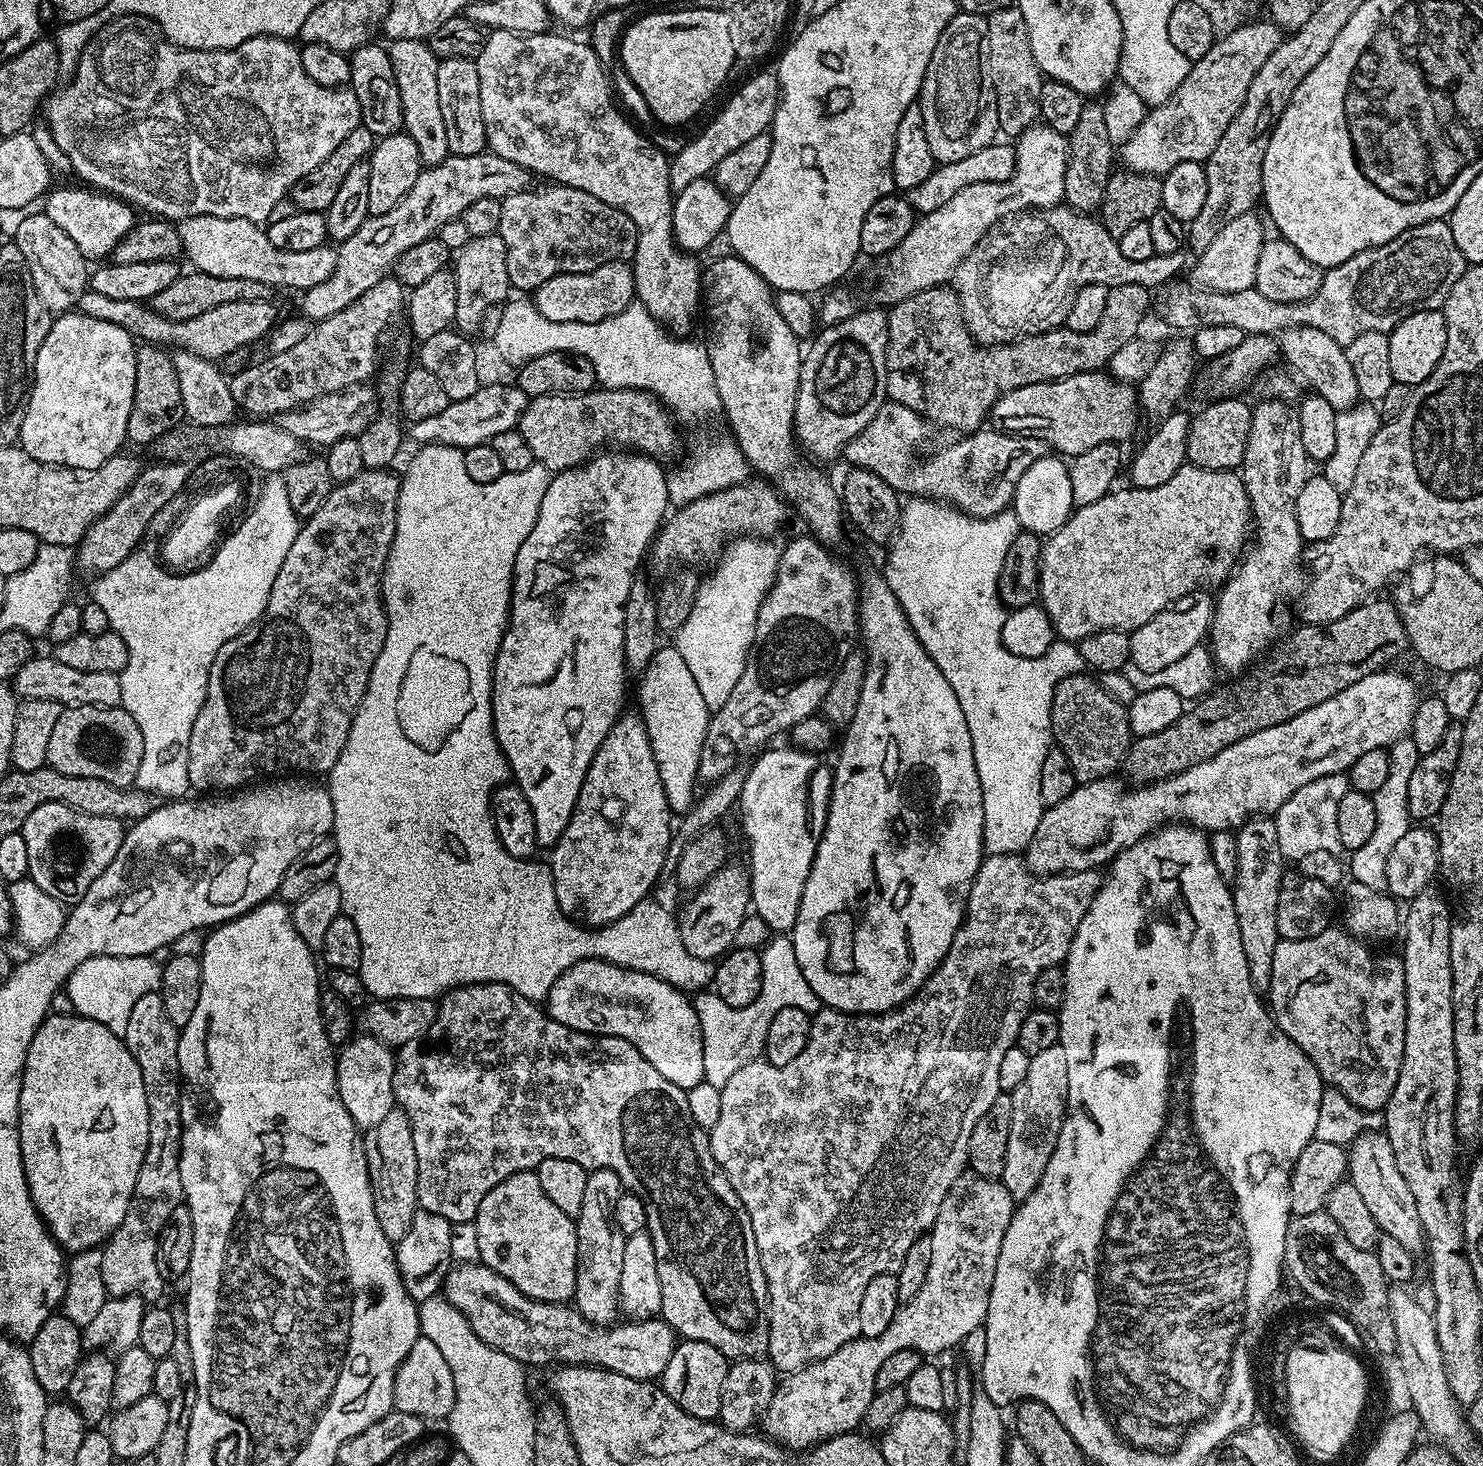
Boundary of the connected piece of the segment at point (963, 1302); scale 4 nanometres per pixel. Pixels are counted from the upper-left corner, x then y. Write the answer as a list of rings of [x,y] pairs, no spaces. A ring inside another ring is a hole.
[[[965,1170],[958,1182],[950,1186],[950,1194],[946,1194],[946,1202],[942,1202],[942,1210],[938,1210],[938,1218],[932,1223],[930,1270],[926,1270],[926,1282],[922,1282],[922,1290],[918,1290],[918,1294],[914,1294],[912,1300],[901,1303],[890,1326],[886,1326],[882,1334],[874,1338],[857,1338],[846,1342],[846,1346],[834,1350],[834,1354],[814,1360],[796,1372],[787,1373],[777,1383],[768,1408],[762,1415],[765,1430],[778,1443],[785,1444],[788,1448],[804,1448],[803,1450],[812,1450],[825,1441],[833,1440],[835,1436],[856,1432],[864,1424],[866,1410],[876,1397],[875,1378],[878,1376],[878,1370],[890,1354],[900,1350],[939,1354],[960,1346],[971,1331],[983,1325],[988,1313],[998,1254],[1002,1250],[1002,1238],[1006,1238],[1006,1228],[1010,1226],[1013,1211],[1012,1195],[1003,1182],[991,1176],[980,1176],[977,1172]]]

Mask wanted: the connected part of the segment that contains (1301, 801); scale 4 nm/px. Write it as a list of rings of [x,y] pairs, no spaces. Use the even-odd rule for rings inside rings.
[[[1336,772],[1332,776],[1310,782],[1285,802],[1279,810],[1276,824],[1276,838],[1285,861],[1298,862],[1306,858],[1306,854],[1317,850],[1335,853],[1341,851],[1338,838],[1338,802],[1342,802],[1349,790],[1347,775]]]

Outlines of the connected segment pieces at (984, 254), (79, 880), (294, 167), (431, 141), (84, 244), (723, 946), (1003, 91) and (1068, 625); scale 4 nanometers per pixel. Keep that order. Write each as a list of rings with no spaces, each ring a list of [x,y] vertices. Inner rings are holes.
[[[1053,206],[1051,208],[1038,208],[1035,210],[1025,210],[1019,214],[1013,215],[1007,222],[996,226],[992,231],[985,233],[983,237],[967,253],[965,253],[960,264],[954,271],[954,296],[958,301],[958,312],[962,317],[963,327],[967,335],[971,337],[977,345],[980,346],[999,346],[1009,342],[1015,342],[1021,338],[1032,336],[1042,336],[1046,332],[1053,332],[1061,327],[1068,319],[1070,306],[1074,306],[1074,300],[1079,294],[1080,289],[1085,288],[1094,280],[1094,271],[1097,271],[1101,265],[1099,257],[1102,255],[1101,241],[1110,237],[1105,231],[1103,223],[1095,215],[1081,214],[1073,207]]]
[[[46,802],[46,806],[38,806],[38,810],[26,818],[22,831],[26,838],[26,850],[30,854],[28,876],[36,883],[38,890],[61,902],[75,902],[86,894],[90,882],[94,882],[94,878],[98,878],[106,866],[110,866],[118,854],[118,846],[122,846],[126,828],[112,816],[95,816],[58,802]]]
[[[116,18],[105,23],[82,50],[76,64],[78,79],[74,90],[69,90],[68,95],[64,95],[63,100],[58,102],[62,105],[62,114],[66,122],[71,122],[76,127],[76,132],[80,135],[80,144],[84,144],[84,152],[88,152],[88,156],[93,156],[95,160],[104,160],[111,154],[131,162],[137,169],[147,172],[151,180],[156,180],[162,186],[166,186],[166,190],[177,193],[180,201],[187,207],[189,204],[192,207],[189,209],[195,215],[237,216],[263,225],[277,211],[275,208],[279,206],[280,199],[289,195],[294,182],[310,174],[310,170],[322,166],[322,162],[330,158],[334,146],[338,146],[338,142],[342,142],[346,134],[361,127],[360,107],[356,95],[350,90],[318,86],[318,82],[314,82],[314,78],[310,78],[310,74],[302,70],[300,48],[292,45],[295,43],[291,39],[282,36],[259,36],[242,42],[236,48],[215,48],[213,52],[207,52],[197,48],[177,48],[155,31],[147,32],[136,24],[139,23],[132,18]],[[92,80],[100,80],[100,84],[92,88]]]
[[[393,40],[387,45],[394,66],[394,82],[398,82],[398,98],[402,102],[403,131],[414,138],[421,165],[442,163],[450,155],[446,142],[446,122],[442,122],[442,105],[438,102],[438,61],[423,40]]]
[[[56,188],[47,193],[42,204],[44,215],[50,218],[57,226],[62,226],[66,234],[82,250],[86,258],[92,256],[111,257],[114,246],[128,233],[134,223],[133,209],[123,201],[101,191],[90,192],[86,188]]]
[[[732,868],[728,872],[728,880],[732,884],[719,884],[716,878],[708,880],[708,892],[697,891],[685,906],[684,913],[678,916],[680,937],[686,950],[709,962],[723,957],[735,945],[738,930],[750,912],[749,873],[745,869],[743,872],[740,868]]]
[[[1003,8],[988,17],[982,64],[990,92],[996,95],[996,120],[1001,130],[1012,138],[1020,137],[1040,120],[1042,83],[1040,67],[1034,62],[1034,50],[1030,50],[1030,30],[1026,30],[1026,18],[1022,18],[1020,8]]]
[[[1185,463],[1184,467],[1174,474],[1174,478],[1170,478],[1170,482],[1162,482],[1162,486],[1154,486],[1153,488],[1125,486],[1125,488],[1119,488],[1117,487],[1102,498],[1098,498],[1098,502],[1090,502],[1090,506],[1076,508],[1066,523],[1052,535],[1049,535],[1043,545],[1038,600],[1048,612],[1055,635],[1061,641],[1078,642],[1082,638],[1102,630],[1131,634],[1136,628],[1150,622],[1160,611],[1166,611],[1179,605],[1181,603],[1179,600],[1183,596],[1190,595],[1196,587],[1219,589],[1233,575],[1234,569],[1241,559],[1240,551],[1244,548],[1244,539],[1248,536],[1248,523],[1253,523],[1254,513],[1252,511],[1252,499],[1248,496],[1244,481],[1235,471],[1206,470],[1199,468],[1196,464]]]

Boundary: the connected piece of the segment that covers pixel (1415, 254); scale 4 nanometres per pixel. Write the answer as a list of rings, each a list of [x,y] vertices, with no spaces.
[[[1447,219],[1431,220],[1425,224],[1414,226],[1398,238],[1394,238],[1378,246],[1367,248],[1354,258],[1342,262],[1338,266],[1327,269],[1323,273],[1320,289],[1311,299],[1301,304],[1274,302],[1258,291],[1254,286],[1242,291],[1220,292],[1213,289],[1193,291],[1193,305],[1200,324],[1237,326],[1245,335],[1275,335],[1281,325],[1310,326],[1322,330],[1340,345],[1346,346],[1358,338],[1358,334],[1367,332],[1391,332],[1402,318],[1414,314],[1418,310],[1443,309],[1446,298],[1464,273],[1466,261],[1454,242],[1454,234],[1450,230]]]

